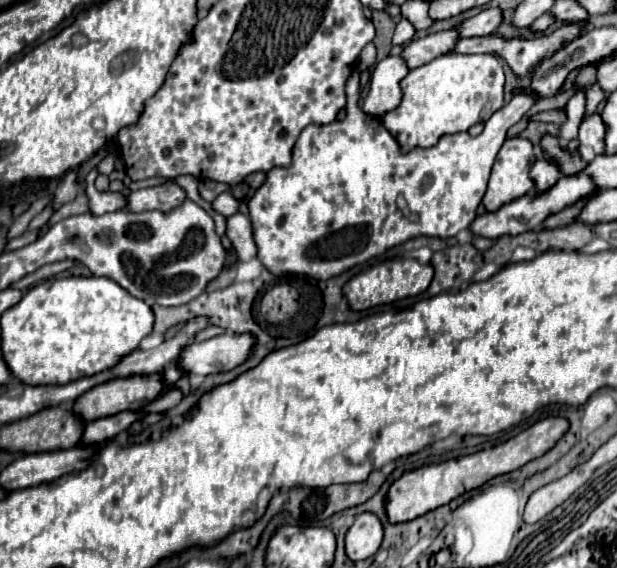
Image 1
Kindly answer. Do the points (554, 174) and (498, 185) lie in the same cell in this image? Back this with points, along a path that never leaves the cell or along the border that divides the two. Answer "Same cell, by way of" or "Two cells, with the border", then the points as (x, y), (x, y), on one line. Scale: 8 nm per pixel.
Two cells, with the border (534, 191), (535, 181), (533, 180), (533, 177), (530, 175), (530, 171), (531, 166), (533, 166), (533, 164), (535, 163), (538, 152)

